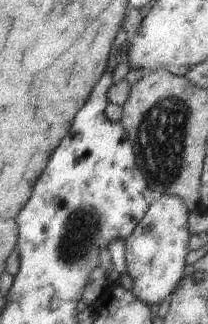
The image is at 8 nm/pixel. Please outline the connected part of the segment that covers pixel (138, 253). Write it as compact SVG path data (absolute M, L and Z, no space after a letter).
M159 194L150 204L142 222L136 226L135 232L123 244L126 247L125 264L133 280L133 291L142 302L150 306L164 302L186 274L192 237L188 232L189 211L180 196Z

